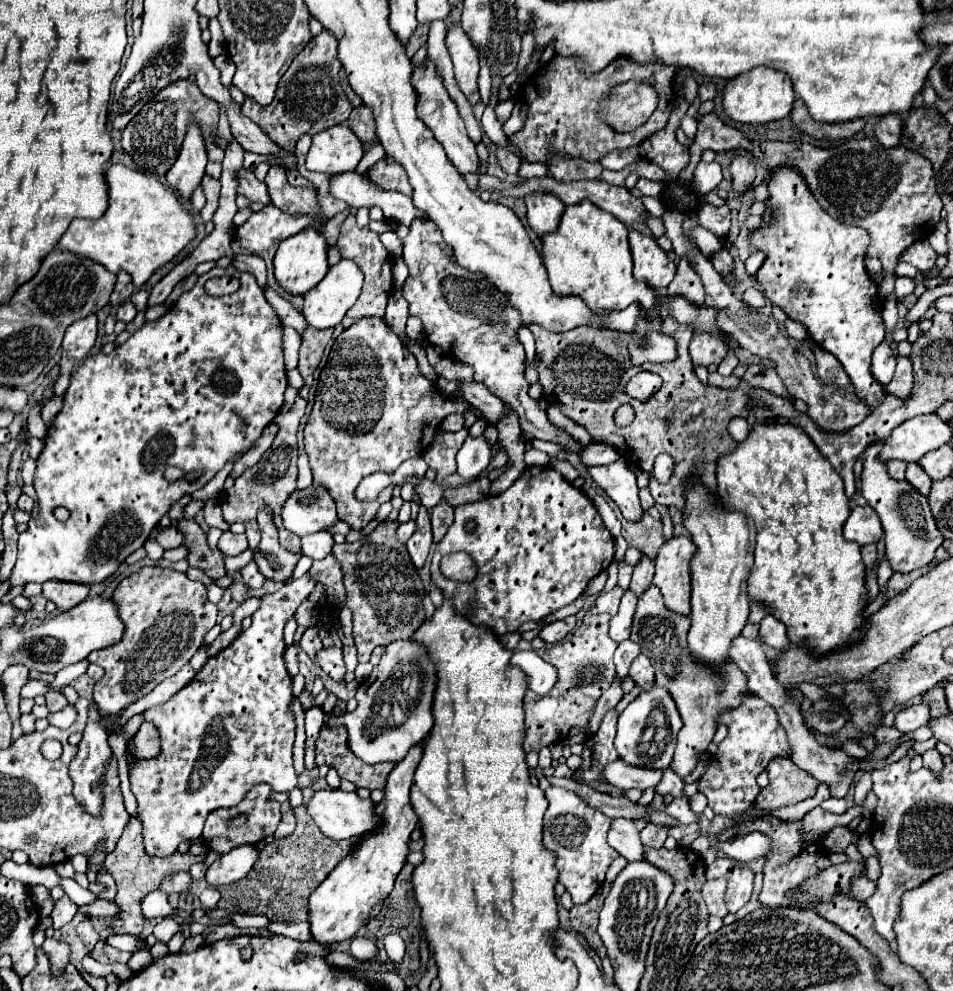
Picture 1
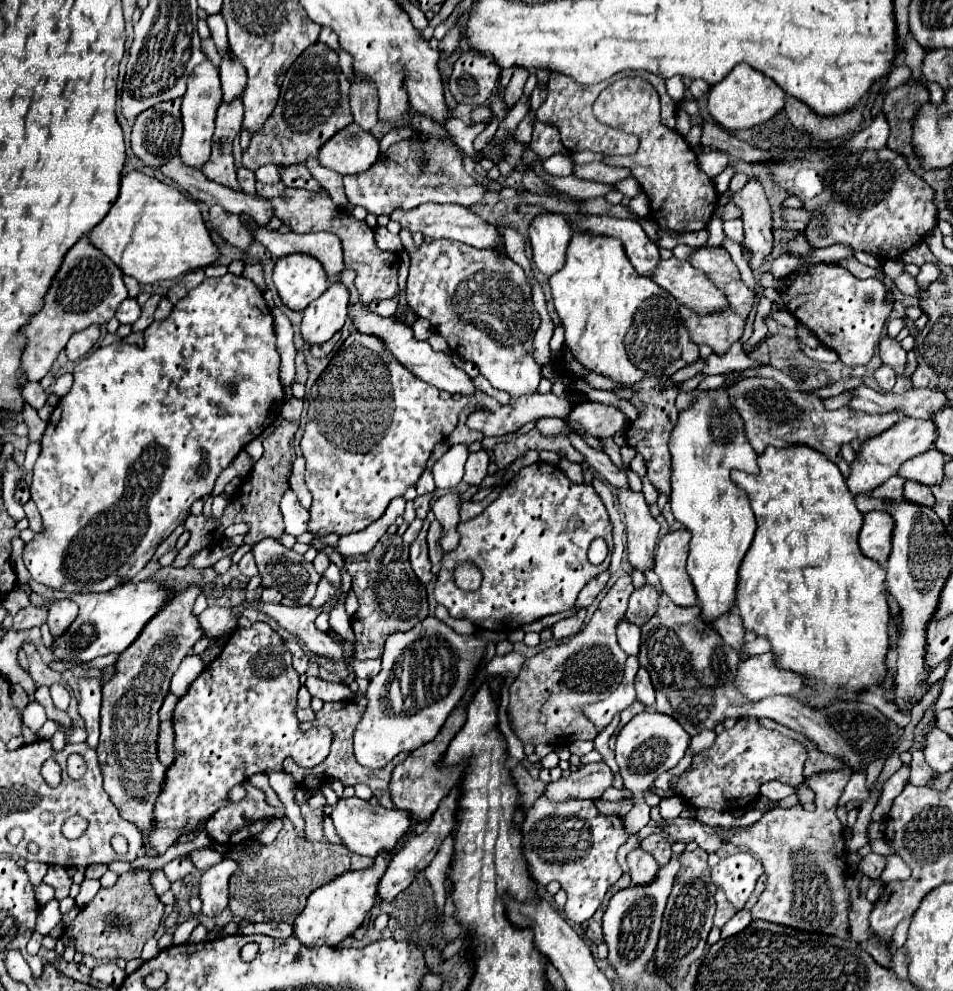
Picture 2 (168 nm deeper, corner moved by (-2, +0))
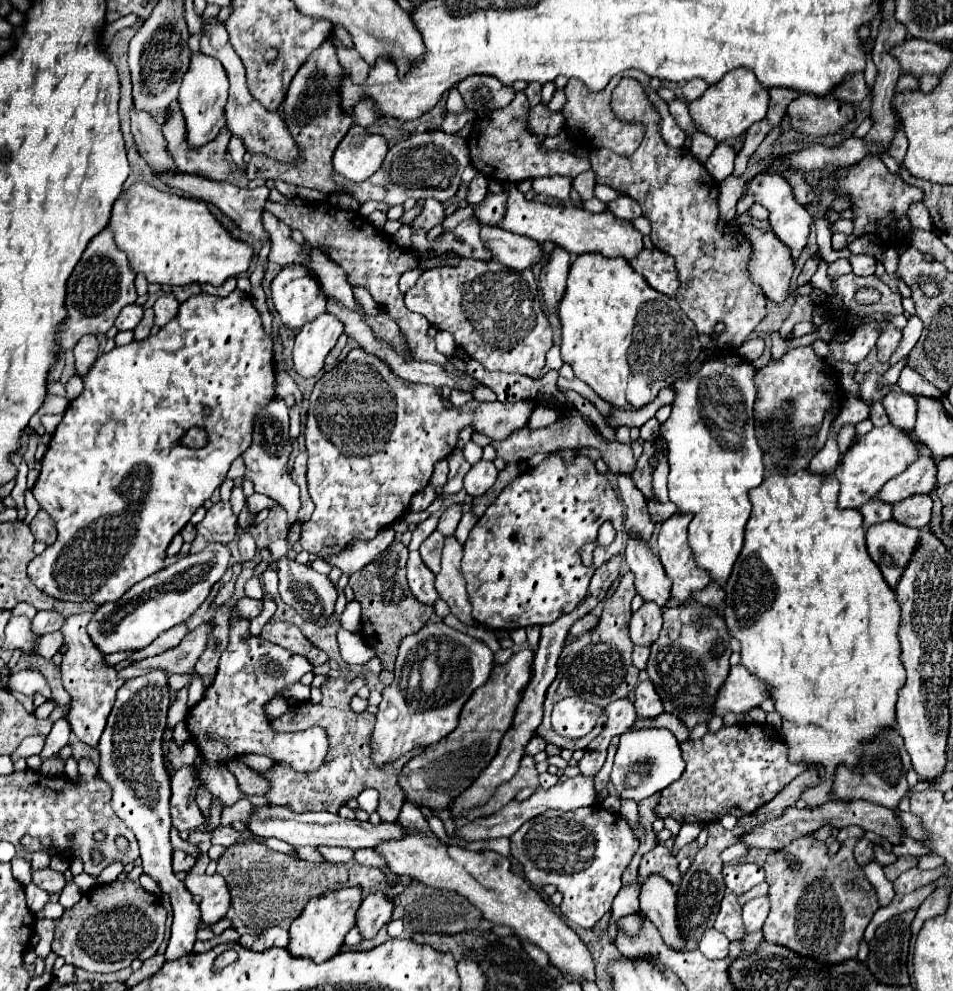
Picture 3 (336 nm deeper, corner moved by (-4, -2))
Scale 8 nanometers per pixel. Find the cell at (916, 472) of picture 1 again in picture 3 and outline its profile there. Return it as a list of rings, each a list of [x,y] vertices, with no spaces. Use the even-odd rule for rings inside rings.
[[[911,495],[893,505],[893,519],[907,527],[927,527],[933,515],[933,501],[929,495]]]

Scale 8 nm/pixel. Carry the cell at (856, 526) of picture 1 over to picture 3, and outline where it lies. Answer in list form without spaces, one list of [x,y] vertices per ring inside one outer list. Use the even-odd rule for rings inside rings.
[[[895,519],[871,525],[867,529],[867,553],[881,569],[887,583],[897,583],[913,547],[917,547],[919,529],[905,527]]]

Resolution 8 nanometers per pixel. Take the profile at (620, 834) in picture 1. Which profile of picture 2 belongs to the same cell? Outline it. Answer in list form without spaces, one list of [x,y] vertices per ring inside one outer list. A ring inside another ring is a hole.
[[[641,847],[631,851],[627,861],[629,861],[629,873],[631,873],[633,885],[647,885],[657,877],[657,871],[659,871],[657,861]]]

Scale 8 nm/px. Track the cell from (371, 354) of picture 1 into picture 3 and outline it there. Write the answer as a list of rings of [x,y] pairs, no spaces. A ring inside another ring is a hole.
[[[361,347],[351,349],[343,361],[315,383],[309,399],[305,447],[309,455],[307,483],[315,511],[311,519],[303,523],[299,543],[309,553],[333,555],[351,539],[373,539],[383,527],[389,527],[405,513],[405,509],[409,509],[411,497],[429,483],[433,465],[455,449],[457,437],[467,425],[487,435],[491,441],[503,441],[513,431],[527,425],[533,409],[535,401],[531,403],[529,399],[515,403],[479,403],[472,399],[463,407],[445,409],[437,387],[399,379],[389,371],[387,363],[381,363],[379,357],[369,355]],[[325,539],[335,539],[335,545],[325,545]]]

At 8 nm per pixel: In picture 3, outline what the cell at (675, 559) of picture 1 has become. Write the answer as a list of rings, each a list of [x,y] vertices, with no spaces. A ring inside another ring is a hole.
[[[677,513],[663,523],[659,533],[659,559],[667,577],[673,581],[671,597],[681,603],[693,599],[693,593],[705,589],[711,581],[709,575],[695,565],[687,545],[689,521],[691,515]]]

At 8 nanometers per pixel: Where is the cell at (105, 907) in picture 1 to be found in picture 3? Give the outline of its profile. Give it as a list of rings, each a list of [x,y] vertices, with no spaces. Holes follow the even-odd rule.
[[[49,901],[49,903],[45,905],[45,909],[43,909],[41,913],[37,913],[37,917],[49,917],[49,919],[55,919],[55,917],[61,917],[63,911],[65,911],[65,909],[61,907],[61,903]]]

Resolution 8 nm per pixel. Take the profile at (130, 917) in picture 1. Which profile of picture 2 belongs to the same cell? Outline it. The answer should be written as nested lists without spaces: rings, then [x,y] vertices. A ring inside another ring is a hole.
[[[127,871],[111,889],[99,889],[97,895],[79,911],[69,929],[63,931],[63,943],[75,941],[75,951],[91,955],[95,959],[137,959],[143,945],[155,935],[163,917],[163,903],[155,895],[149,883],[151,871]],[[109,917],[123,921],[125,925],[109,925]]]

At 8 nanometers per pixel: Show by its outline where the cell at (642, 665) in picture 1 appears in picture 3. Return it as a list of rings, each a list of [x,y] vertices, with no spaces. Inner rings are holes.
[[[643,681],[635,687],[635,707],[637,707],[639,717],[657,717],[659,713],[663,713],[661,699],[659,699],[653,683]]]

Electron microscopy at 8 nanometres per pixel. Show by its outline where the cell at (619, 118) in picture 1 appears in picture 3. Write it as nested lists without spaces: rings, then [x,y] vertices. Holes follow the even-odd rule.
[[[629,77],[621,79],[621,83],[613,89],[613,95],[611,95],[611,111],[621,121],[641,125],[645,129],[645,137],[643,137],[643,143],[639,145],[639,149],[631,157],[618,155],[606,148],[593,150],[590,154],[590,162],[593,165],[593,171],[597,173],[597,183],[609,185],[609,187],[617,189],[621,195],[627,195],[627,197],[639,201],[639,205],[643,209],[643,217],[647,217],[653,227],[651,241],[655,243],[657,249],[675,257],[679,281],[681,281],[681,291],[677,291],[675,299],[679,301],[679,305],[687,313],[687,317],[695,323],[697,333],[715,337],[715,325],[723,323],[725,329],[723,329],[723,333],[717,335],[717,345],[721,349],[739,347],[749,337],[749,333],[753,333],[757,323],[765,317],[767,297],[763,295],[761,287],[757,287],[747,275],[747,261],[751,255],[751,247],[745,241],[739,227],[717,229],[719,183],[705,171],[703,163],[699,163],[697,157],[693,153],[689,153],[689,149],[671,147],[663,141],[661,115],[657,113],[657,109],[653,107],[653,103],[647,97],[643,85],[637,79],[629,79]]]

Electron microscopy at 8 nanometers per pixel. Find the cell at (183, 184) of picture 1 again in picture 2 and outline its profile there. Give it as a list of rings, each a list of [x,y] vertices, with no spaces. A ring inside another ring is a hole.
[[[205,61],[203,65],[197,65],[187,79],[187,91],[181,101],[181,121],[183,121],[183,137],[179,155],[185,165],[201,169],[201,165],[209,159],[211,153],[211,137],[215,131],[215,115],[221,105],[221,81],[219,81],[219,69]]]

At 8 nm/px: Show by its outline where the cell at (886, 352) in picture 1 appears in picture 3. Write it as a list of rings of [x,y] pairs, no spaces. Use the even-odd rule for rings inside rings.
[[[889,391],[883,397],[883,407],[891,419],[891,423],[897,429],[903,431],[913,431],[913,423],[915,423],[915,413],[917,413],[917,401],[911,395],[901,395],[897,391]]]

